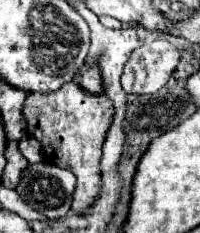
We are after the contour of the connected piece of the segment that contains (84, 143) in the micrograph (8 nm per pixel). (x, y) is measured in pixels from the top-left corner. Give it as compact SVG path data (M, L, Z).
M77 82L61 86L53 94L27 94L23 116L29 126L29 134L43 146L43 154L49 162L69 170L77 178L77 194L73 196L73 212L85 214L101 194L101 148L113 122L113 102L107 96L93 98L85 94Z

